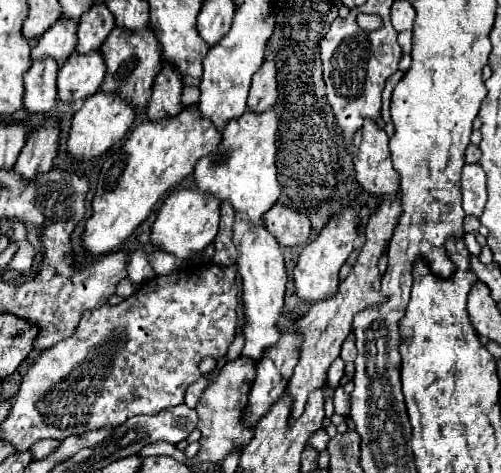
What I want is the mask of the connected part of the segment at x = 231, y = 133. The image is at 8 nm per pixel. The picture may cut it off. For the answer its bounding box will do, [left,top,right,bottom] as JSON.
[193,108,279,224]

